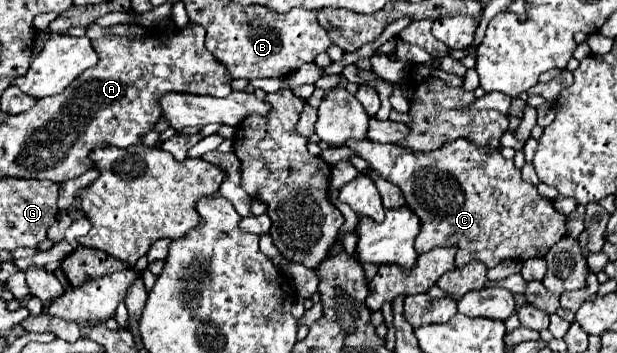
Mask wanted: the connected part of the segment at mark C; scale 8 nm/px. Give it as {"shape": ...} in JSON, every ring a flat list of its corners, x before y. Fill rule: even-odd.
{"shape":[[369,139,349,140,346,146,367,161,367,177,371,177,373,181,387,179,403,191,409,209,413,209,415,215,421,219,421,229,415,239,417,253,427,253,435,247,457,247,455,267,465,267,471,261,481,261,487,269,491,269,505,259,525,261,531,257,545,257,553,243,561,241,567,235,567,217,557,213,553,201,541,197,535,185,525,183,521,179,521,171,513,165,513,159,505,159,499,149,481,151,481,147,473,147,473,143,469,143,467,139,457,139,437,151,427,153,405,151,405,147]]}

